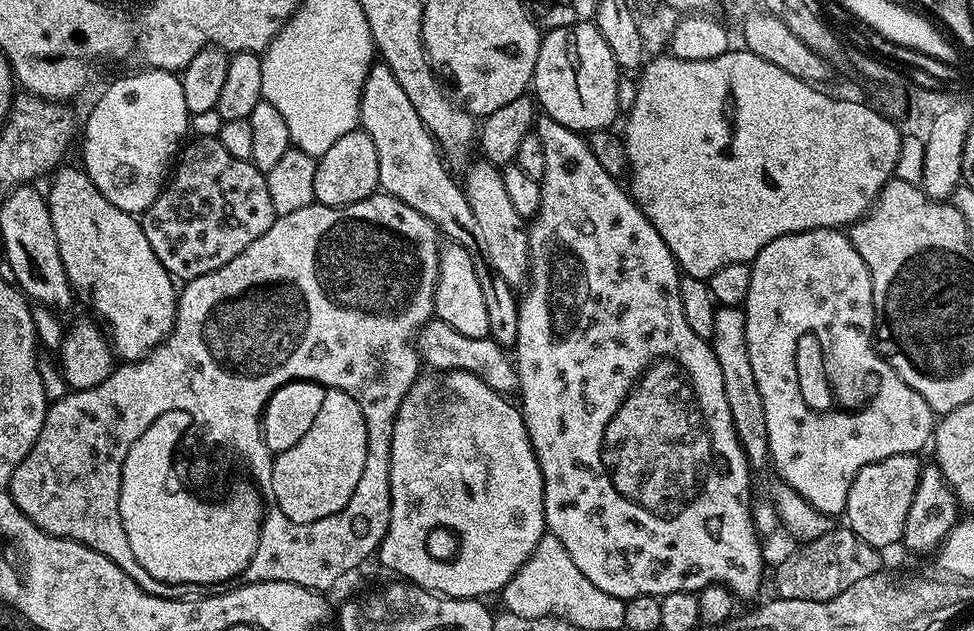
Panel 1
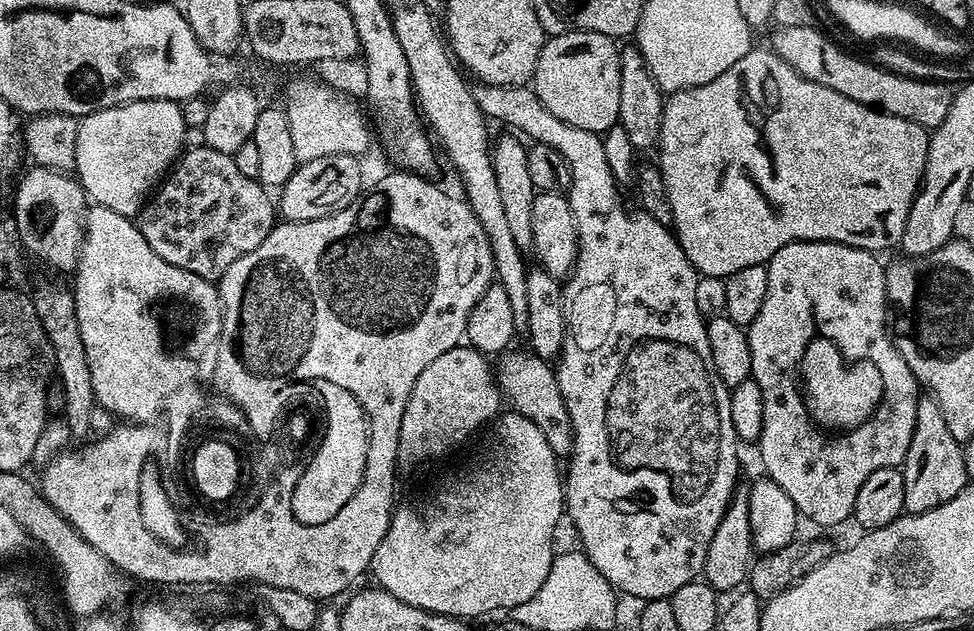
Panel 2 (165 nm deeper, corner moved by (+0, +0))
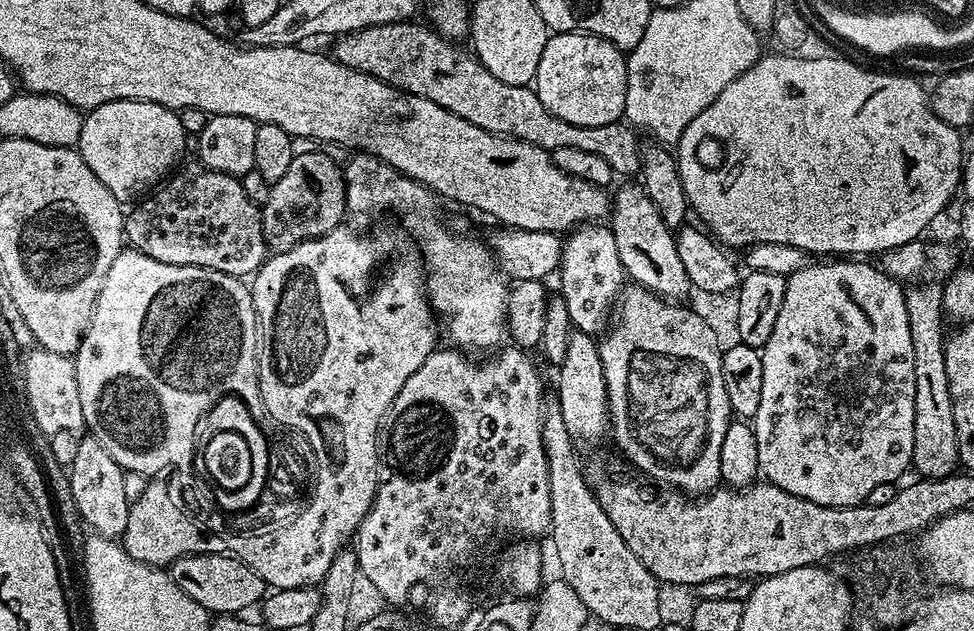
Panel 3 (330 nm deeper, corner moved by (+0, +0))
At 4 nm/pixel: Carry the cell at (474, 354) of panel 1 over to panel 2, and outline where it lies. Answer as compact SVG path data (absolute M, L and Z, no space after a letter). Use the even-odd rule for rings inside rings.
M508 350L495 361L494 371L496 383L500 386L503 399L508 400L513 409L521 412L542 434L546 434L546 442L554 450L558 458L564 458L572 450L572 423L566 410L566 402L562 398L562 390L558 390L558 378L555 367L549 361L543 360L531 350L512 352Z

